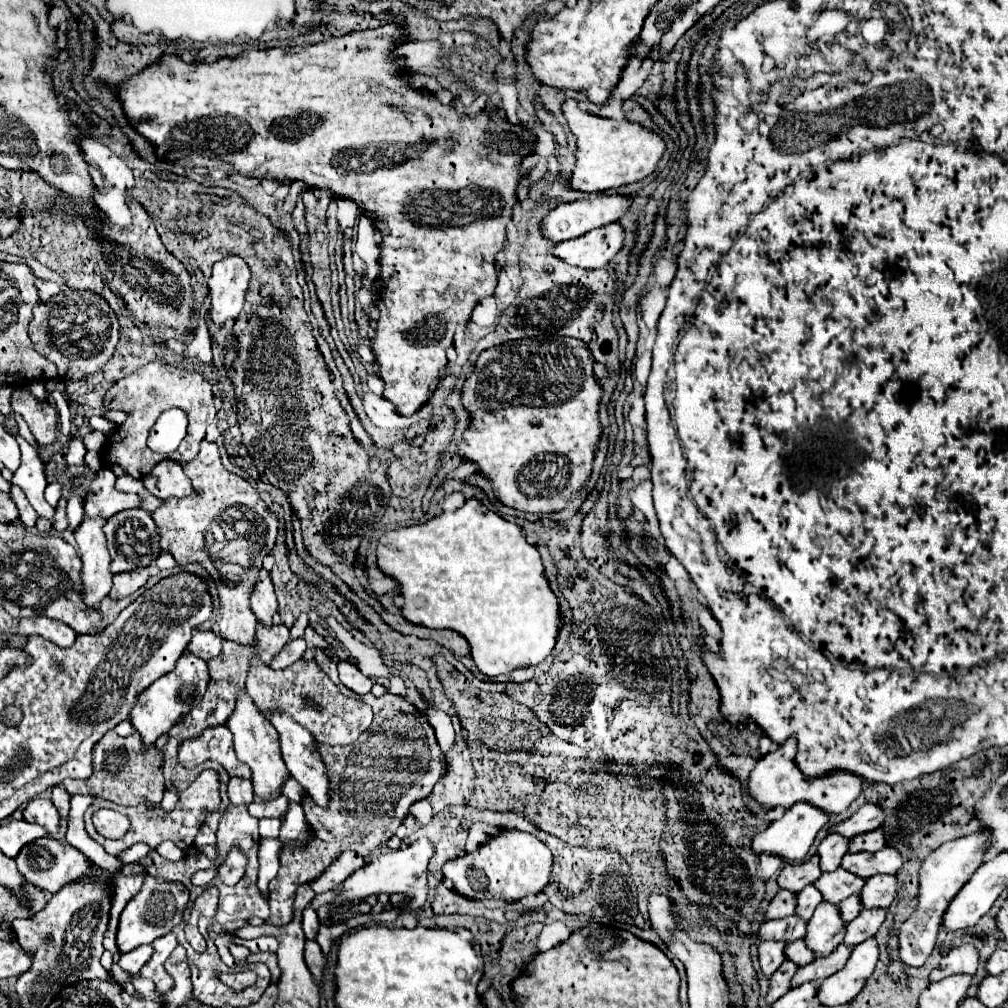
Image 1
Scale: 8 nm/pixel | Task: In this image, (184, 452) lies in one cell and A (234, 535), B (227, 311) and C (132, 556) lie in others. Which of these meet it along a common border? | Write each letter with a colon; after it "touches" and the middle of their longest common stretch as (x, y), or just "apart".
A: touches (196, 453)
B: apart
C: apart

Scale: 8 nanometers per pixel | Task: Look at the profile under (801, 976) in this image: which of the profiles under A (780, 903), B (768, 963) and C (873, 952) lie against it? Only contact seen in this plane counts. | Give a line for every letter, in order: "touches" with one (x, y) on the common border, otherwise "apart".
A: apart
B: apart
C: touches (841, 968)

